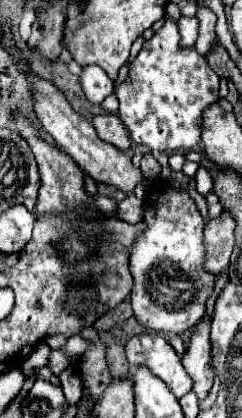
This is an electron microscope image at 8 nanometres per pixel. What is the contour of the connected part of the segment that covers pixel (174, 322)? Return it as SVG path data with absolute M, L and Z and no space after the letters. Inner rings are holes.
M159 184L147 198L143 222L147 228L135 240L131 252L131 274L135 284L129 298L133 314L137 322L149 330L179 336L203 320L207 300L213 296L215 288L215 274L205 270L205 220L189 194L173 192Z

